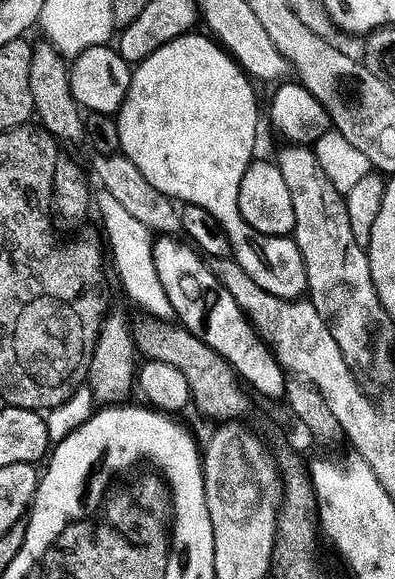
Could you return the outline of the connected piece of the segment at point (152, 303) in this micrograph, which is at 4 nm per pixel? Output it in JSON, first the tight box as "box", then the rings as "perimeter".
{"box":[95,191,173,317],"perimeter":[[[104,191],[96,194],[95,205],[101,208],[101,221],[105,224],[105,233],[109,236],[109,245],[113,248],[113,265],[121,276],[121,283],[129,292],[134,303],[141,309],[146,309],[153,317],[173,317],[173,308],[167,299],[167,291],[163,291],[163,283],[159,279],[159,271],[155,267],[154,234],[149,232],[139,219],[129,214],[117,200]]]}

